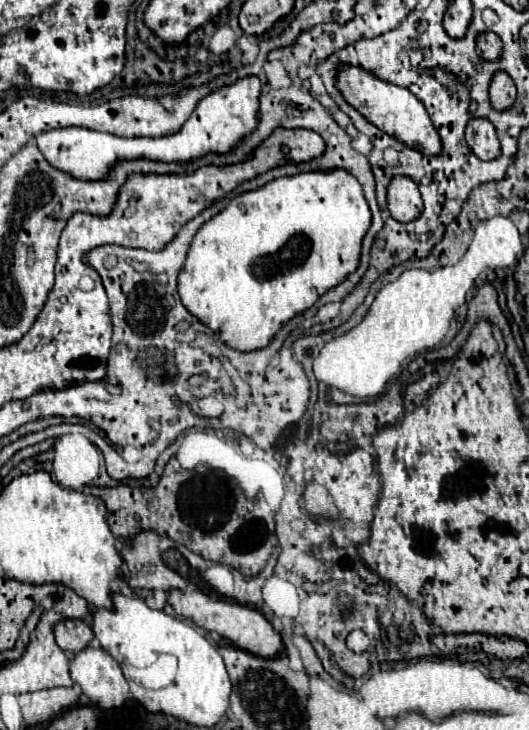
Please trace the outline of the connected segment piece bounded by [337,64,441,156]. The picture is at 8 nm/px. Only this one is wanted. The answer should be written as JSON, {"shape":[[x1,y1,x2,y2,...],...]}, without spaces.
{"shape":[[341,64,337,68,337,90,343,94,343,98,353,108,357,108,361,112,361,116,365,116,371,124,375,124,385,134,397,138,405,146,415,148,415,150,419,150,419,152,423,152,427,156,433,156,433,154,441,152,439,134,433,128,425,106,407,88,391,84,391,82,385,82,385,80,373,76,371,72,367,72,365,68,361,68,361,66]]}

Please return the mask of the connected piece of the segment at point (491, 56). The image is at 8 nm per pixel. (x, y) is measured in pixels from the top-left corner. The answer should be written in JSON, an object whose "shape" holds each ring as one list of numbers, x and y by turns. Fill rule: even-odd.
{"shape":[[481,32,477,36,477,54,483,60,497,60,501,56,501,38,495,32]]}

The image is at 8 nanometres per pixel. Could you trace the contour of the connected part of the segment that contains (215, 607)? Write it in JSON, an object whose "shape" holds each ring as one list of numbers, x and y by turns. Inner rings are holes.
{"shape":[[177,588,167,590,167,602,173,606,177,616,185,616,191,618,197,626,209,630,209,632,219,632,223,638,231,640,237,648,253,652,255,656,265,656,265,658,273,658,275,654,279,654,283,650,283,642,281,642,281,634,271,626,271,622,257,610,251,606,243,606,237,602,229,602,229,600,221,600,221,598,213,598,201,590,195,592,181,592]]}

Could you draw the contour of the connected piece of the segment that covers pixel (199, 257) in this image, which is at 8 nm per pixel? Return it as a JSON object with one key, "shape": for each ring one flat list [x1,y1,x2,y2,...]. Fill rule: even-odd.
{"shape":[[311,170,283,176,257,190,243,192,195,234,183,270,179,272,179,296,185,308,209,326,227,346,239,352,259,350,269,344,283,322,311,308,321,294,337,286,359,264,361,240,371,224,371,212,361,184,349,172]]}

